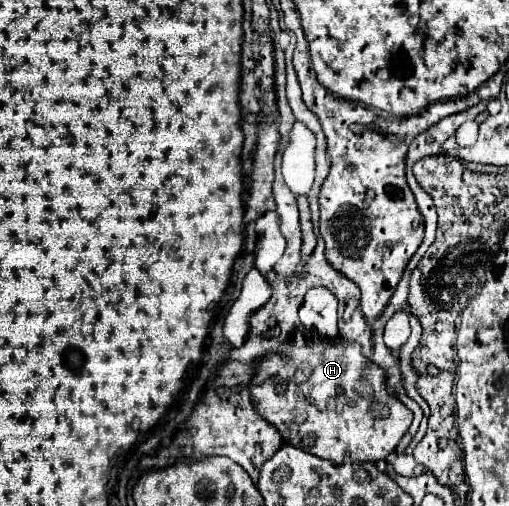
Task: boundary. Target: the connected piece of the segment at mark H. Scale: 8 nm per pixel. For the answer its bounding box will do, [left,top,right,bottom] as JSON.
[250,337,412,463]

